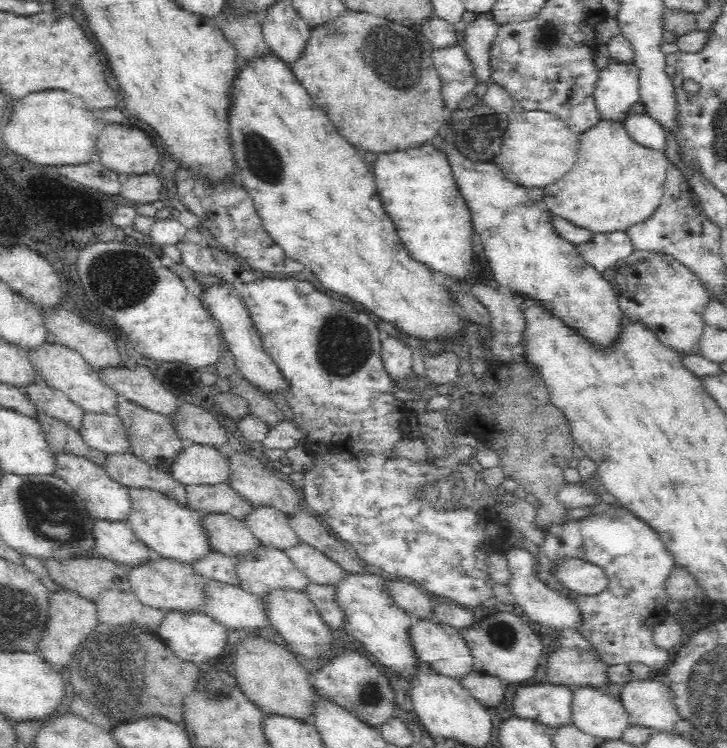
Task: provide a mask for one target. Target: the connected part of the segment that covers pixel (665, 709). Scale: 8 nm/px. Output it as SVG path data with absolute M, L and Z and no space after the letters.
M658 674L647 679L627 680L618 696L628 711L630 724L670 732L680 720L672 693L666 680Z

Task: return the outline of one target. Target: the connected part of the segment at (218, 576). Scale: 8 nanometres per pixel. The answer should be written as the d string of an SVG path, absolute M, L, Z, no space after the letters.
M211 550L200 560L191 562L192 568L206 579L222 581L224 584L239 584L235 558Z

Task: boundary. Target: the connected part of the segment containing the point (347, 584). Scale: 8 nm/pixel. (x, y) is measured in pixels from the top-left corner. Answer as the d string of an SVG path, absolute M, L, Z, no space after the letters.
M366 569L362 572L344 572L335 584L334 602L343 612L346 632L360 641L375 662L409 679L413 666L418 663L407 640L407 628L411 620L408 613L394 602L386 580Z

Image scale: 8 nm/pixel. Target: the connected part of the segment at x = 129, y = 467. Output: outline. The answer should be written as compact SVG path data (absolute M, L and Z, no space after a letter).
M132 451L105 453L103 466L109 477L132 488L150 488L187 505L185 486L174 480L167 469L140 460Z

